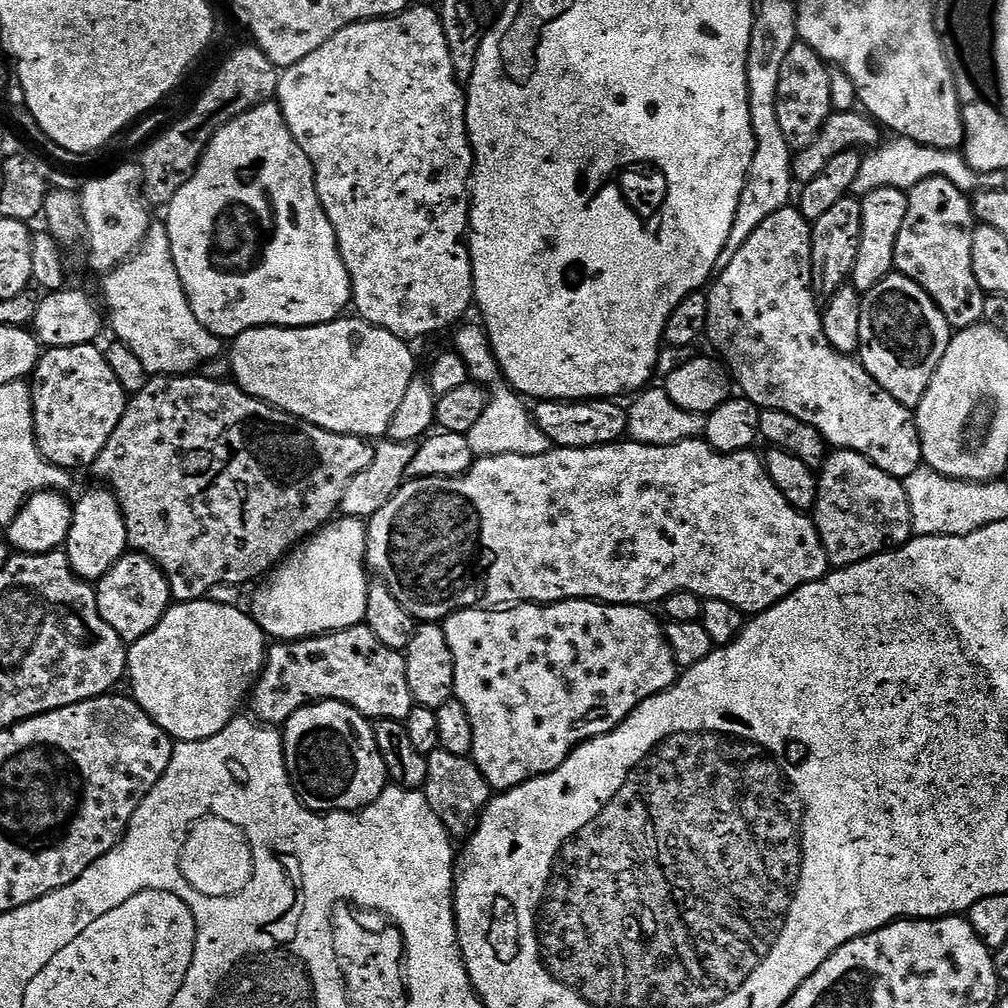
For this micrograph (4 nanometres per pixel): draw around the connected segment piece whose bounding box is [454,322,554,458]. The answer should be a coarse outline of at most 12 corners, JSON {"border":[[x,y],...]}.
{"border":[[461,323],[454,351],[488,405],[467,434],[473,457],[546,454],[520,393],[501,382],[483,323]]}

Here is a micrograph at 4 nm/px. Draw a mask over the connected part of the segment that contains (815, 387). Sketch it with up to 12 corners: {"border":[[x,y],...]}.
{"border":[[770,214],[707,289],[761,410],[904,481],[915,411],[826,339],[812,224]]}

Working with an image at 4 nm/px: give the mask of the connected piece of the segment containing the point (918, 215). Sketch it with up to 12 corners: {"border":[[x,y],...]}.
{"border":[[935,176],[908,189],[895,271],[953,328],[983,321],[972,201]]}

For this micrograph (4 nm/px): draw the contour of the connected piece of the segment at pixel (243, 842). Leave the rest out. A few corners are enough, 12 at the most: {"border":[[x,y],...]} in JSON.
{"border":[[193,820],[177,863],[205,899],[242,894],[255,875],[246,834]]}

